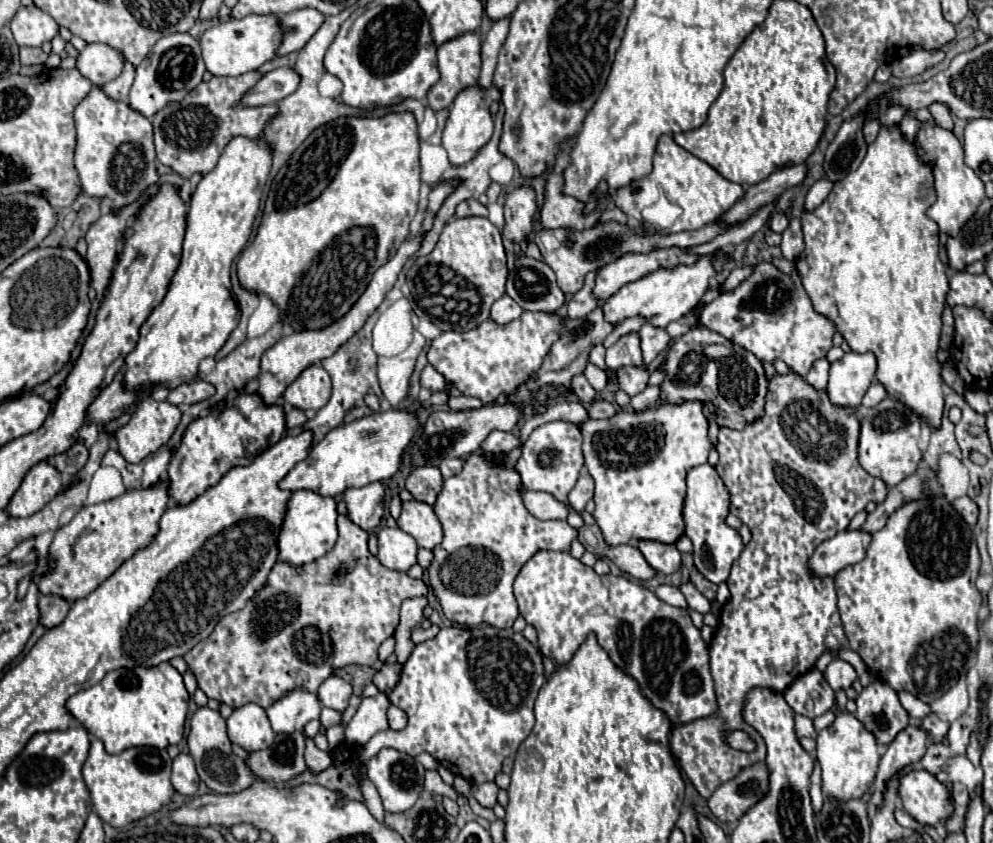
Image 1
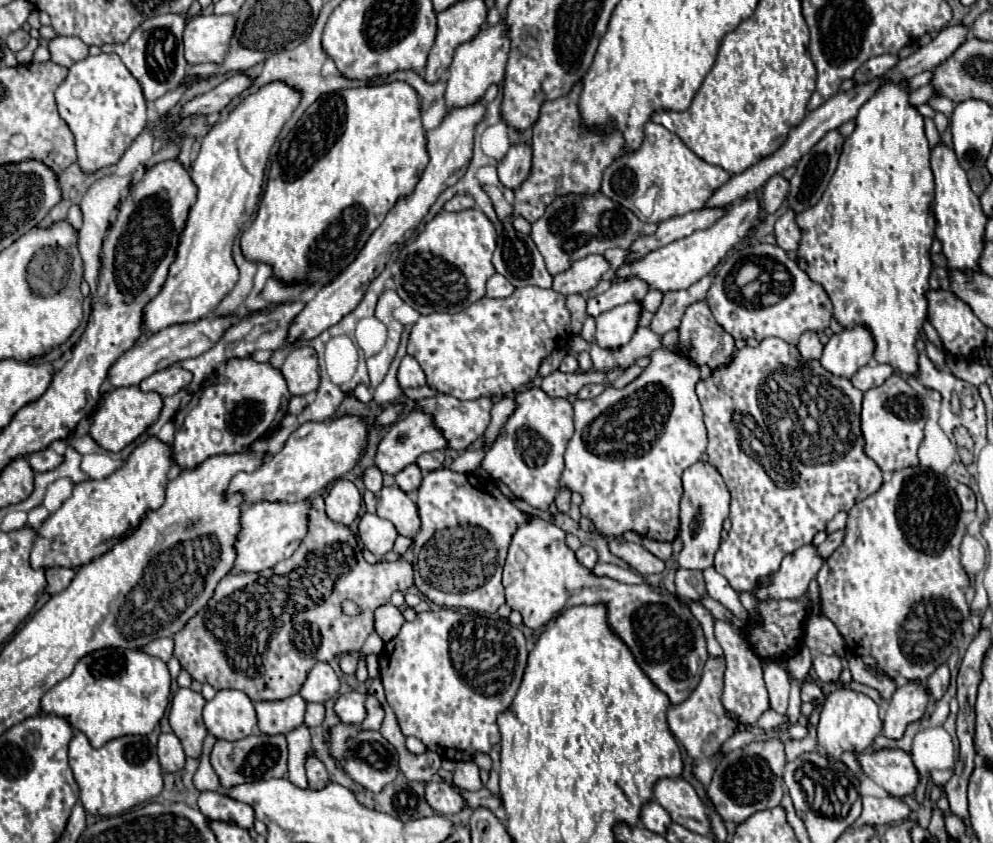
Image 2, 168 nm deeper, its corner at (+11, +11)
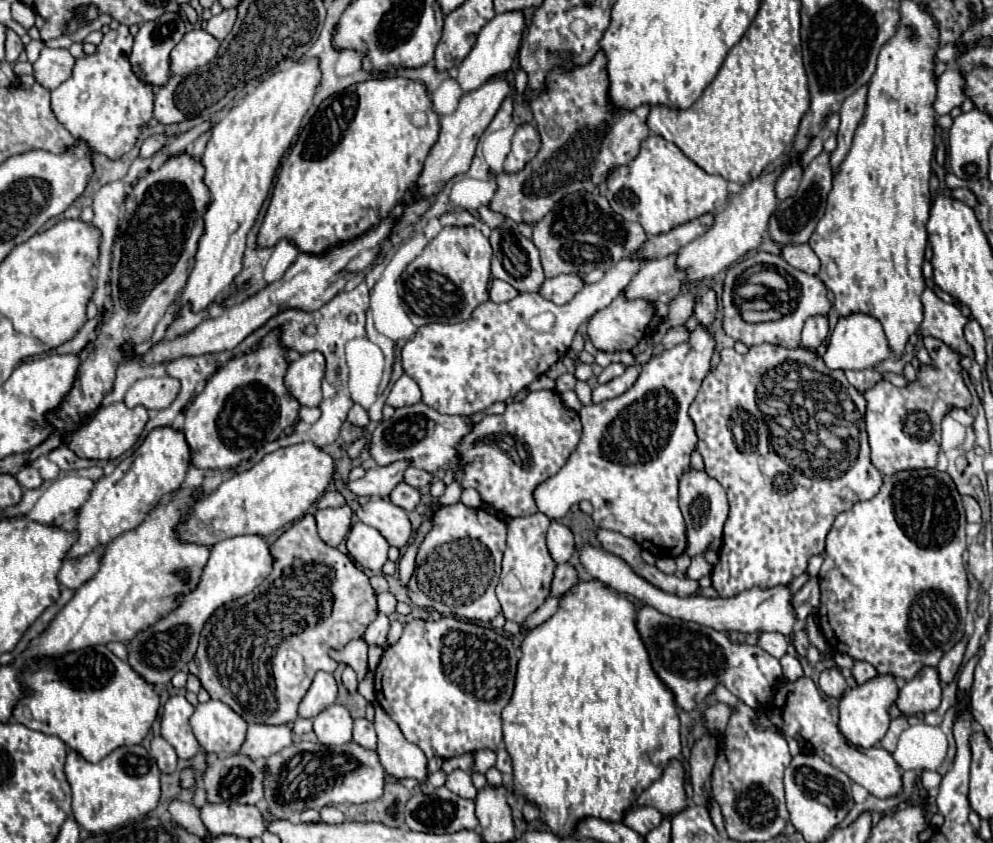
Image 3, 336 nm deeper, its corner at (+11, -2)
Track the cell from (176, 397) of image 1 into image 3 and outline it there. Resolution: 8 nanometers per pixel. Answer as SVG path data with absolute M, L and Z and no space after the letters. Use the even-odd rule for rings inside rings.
M163 376L163 378L143 378L137 380L129 390L125 392L123 402L127 406L143 404L149 410L167 408L179 394L179 382L175 378Z

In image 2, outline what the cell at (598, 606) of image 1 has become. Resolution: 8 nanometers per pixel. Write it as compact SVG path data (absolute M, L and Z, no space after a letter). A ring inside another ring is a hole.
M531 517L529 523L517 529L503 569L503 587L507 605L519 611L523 615L523 625L532 630L559 617L563 609L575 605L603 605L607 609L607 625L611 633L631 649L637 665L673 705L683 703L701 679L707 661L707 645L701 625L691 615L687 603L681 599L677 601L677 597L663 587L625 585L611 577L595 575L577 561L571 549L567 549L565 531L553 523Z

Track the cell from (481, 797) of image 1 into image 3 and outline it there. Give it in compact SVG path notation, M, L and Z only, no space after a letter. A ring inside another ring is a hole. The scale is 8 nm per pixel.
M453 770L451 774L447 774L447 780L445 780L445 786L455 792L457 796L461 798L475 798L477 796L477 790L471 782L471 776L469 772L463 772L463 770Z

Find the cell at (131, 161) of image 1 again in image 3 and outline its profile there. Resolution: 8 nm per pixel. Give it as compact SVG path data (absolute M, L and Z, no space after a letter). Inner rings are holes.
M119 26L117 30L111 30L103 36L97 50L93 54L85 54L81 58L75 58L73 74L67 78L59 88L51 92L51 110L57 116L57 120L75 136L89 142L93 152L105 154L107 158L121 158L127 150L135 146L137 136L141 134L143 126L153 116L153 88L145 80L141 80L129 62L133 46L133 36L127 26Z

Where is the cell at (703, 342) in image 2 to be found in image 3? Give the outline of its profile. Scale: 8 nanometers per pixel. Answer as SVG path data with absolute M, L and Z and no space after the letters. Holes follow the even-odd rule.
M707 288L699 300L695 302L695 316L699 322L703 324L711 324L713 322L713 316L715 316L715 310L717 310L717 294L713 288Z

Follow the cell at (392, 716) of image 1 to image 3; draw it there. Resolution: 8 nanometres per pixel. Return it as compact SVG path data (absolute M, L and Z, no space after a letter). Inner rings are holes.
M357 718L353 724L353 742L357 742L359 746L367 748L367 750L375 750L377 748L377 734L373 724L367 718Z

